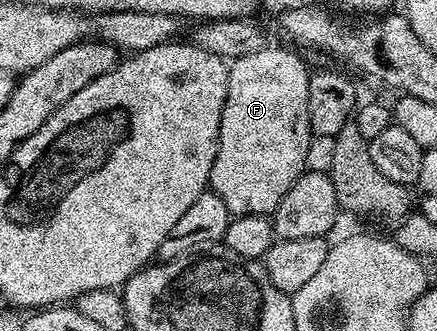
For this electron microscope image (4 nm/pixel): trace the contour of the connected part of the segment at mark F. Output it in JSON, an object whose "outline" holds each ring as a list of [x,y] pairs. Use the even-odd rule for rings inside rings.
{"outline":[[[262,45],[255,53],[247,53],[247,57],[239,57],[228,64],[227,97],[223,105],[215,161],[209,174],[209,187],[221,198],[223,205],[227,205],[230,216],[272,216],[287,189],[291,189],[291,185],[295,185],[297,178],[307,169],[307,149],[314,137],[307,113],[311,71],[306,60],[302,56],[301,59],[285,47]]]}

